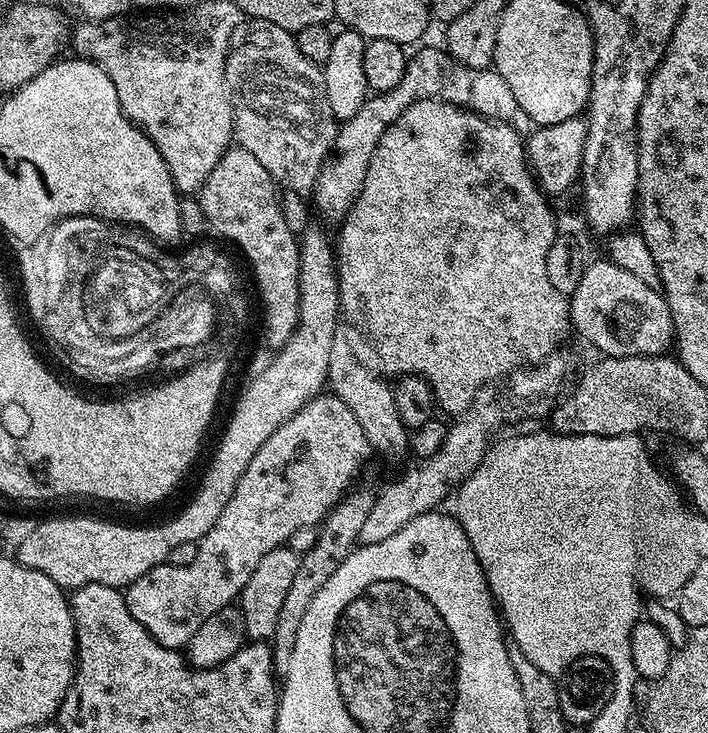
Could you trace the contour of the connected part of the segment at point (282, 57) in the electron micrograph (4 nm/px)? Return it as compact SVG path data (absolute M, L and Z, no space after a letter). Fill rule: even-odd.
M256 20L252 24L253 28L233 43L229 54L228 61L224 63L224 81L228 84L228 91L232 102L232 131L234 140L239 147L250 150L250 154L254 154L254 158L258 158L258 162L262 162L262 166L266 166L266 170L274 178L279 178L287 189L297 193L311 193L316 187L316 179L320 173L320 167L324 165L324 161L328 159L334 142L336 141L336 130L338 122L334 118L334 114L330 110L330 106L326 102L326 86L324 85L324 73L321 65L310 62L310 58L306 58L306 54L302 54L302 50L298 50L298 42L293 33L287 32L281 26L272 25L268 21Z

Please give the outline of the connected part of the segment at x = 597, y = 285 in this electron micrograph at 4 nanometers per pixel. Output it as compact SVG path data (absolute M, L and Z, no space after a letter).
M601 258L585 263L584 273L578 281L578 288L569 299L568 309L572 315L572 328L588 344L593 344L604 356L663 356L673 347L676 327L670 318L670 308L664 301L663 291L646 286L622 270L613 260Z

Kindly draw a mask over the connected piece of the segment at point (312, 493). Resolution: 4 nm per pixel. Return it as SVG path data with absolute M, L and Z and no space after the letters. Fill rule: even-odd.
M315 396L304 408L299 408L282 422L270 438L262 442L254 458L250 458L250 466L246 466L230 502L226 502L226 510L222 510L218 522L214 522L214 526L198 541L194 562L186 566L171 562L159 564L126 589L130 614L134 614L134 618L142 622L142 626L146 626L148 633L162 646L183 649L190 638L194 638L194 630L198 630L210 614L218 614L218 610L239 597L262 557L270 554L270 550L287 545L294 530L301 526L317 526L323 521L328 511L353 487L352 479L367 456L370 456L368 439L366 434L362 434L358 418L354 418L354 410L350 410L350 406L337 396Z

